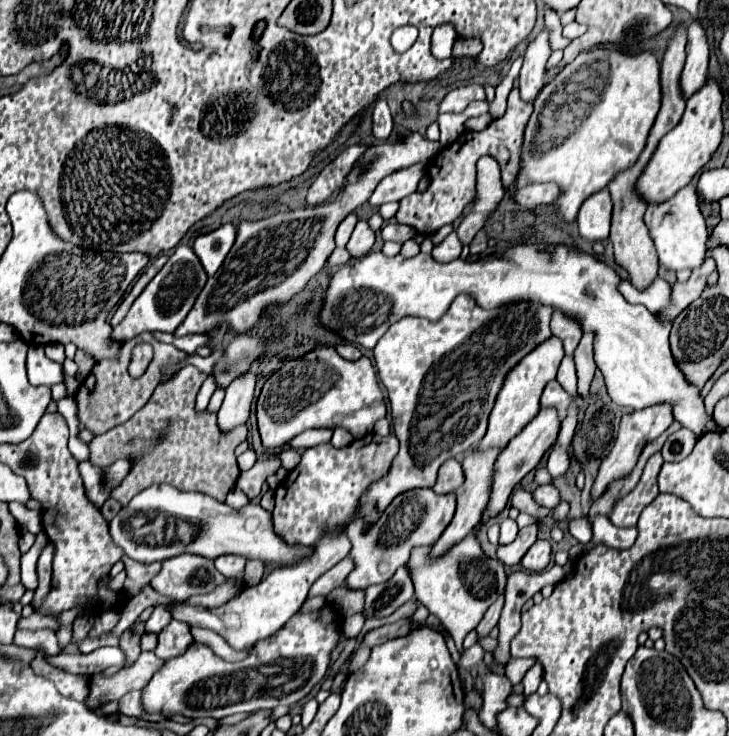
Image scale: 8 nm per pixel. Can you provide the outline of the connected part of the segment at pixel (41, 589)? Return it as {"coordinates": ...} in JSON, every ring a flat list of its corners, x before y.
{"coordinates":[[47,543,41,549,39,561,37,561,37,577,39,577,39,587,35,591,35,599,33,605,39,605,39,601,43,601,43,597,49,593,51,589,51,561,53,561,53,545]]}

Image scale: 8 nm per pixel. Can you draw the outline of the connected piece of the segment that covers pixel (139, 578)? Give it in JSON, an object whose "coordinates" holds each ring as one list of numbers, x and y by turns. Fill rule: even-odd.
{"coordinates":[[123,557,123,563,125,563,125,573,127,573,127,579,125,579,125,591,129,595,135,595,135,591,139,591,141,587,149,585,149,581,159,573,161,565,159,563,139,563,139,561,133,561,129,557]]}

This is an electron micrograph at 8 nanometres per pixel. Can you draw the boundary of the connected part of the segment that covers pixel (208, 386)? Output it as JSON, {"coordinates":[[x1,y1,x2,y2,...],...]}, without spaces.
{"coordinates":[[209,375,204,381,196,397,196,411,201,412,207,408,210,398,216,389,216,380,213,375]]}

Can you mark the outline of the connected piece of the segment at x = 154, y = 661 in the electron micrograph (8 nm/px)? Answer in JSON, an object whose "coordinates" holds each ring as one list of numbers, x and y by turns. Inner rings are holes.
{"coordinates":[[153,651,149,653,141,653,141,657,137,659,137,663,133,667,125,667,119,673,115,673,113,677,105,677,103,673,93,675,91,677,91,695,87,699,87,707,91,711,97,711,95,705,105,705,109,701,117,701,121,699,127,691,133,689,143,689,143,685,147,685,147,681,153,677,153,673,163,665,163,661,159,657,155,657]]}

